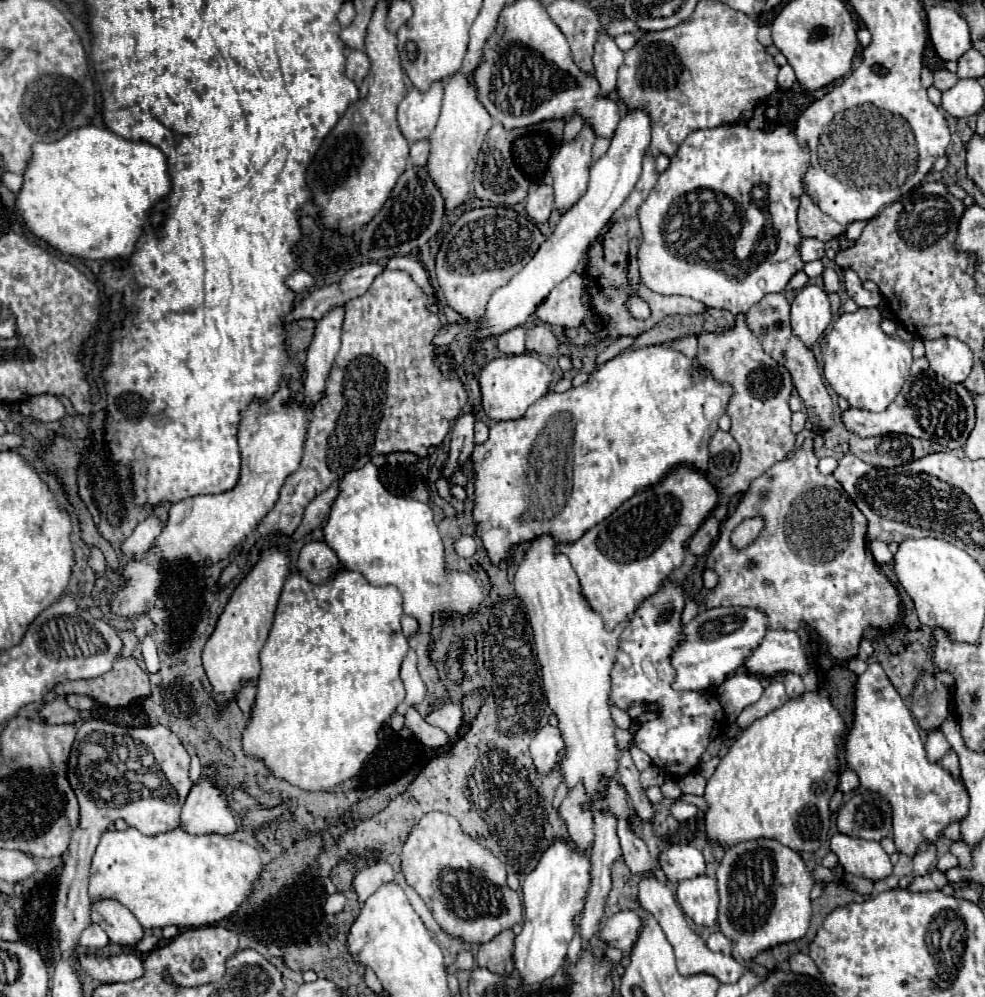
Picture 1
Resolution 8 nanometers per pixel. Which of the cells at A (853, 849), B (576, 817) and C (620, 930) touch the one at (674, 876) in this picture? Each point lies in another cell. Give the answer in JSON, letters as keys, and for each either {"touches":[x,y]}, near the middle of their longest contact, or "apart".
{"A":"apart","B":"apart","C":"apart"}

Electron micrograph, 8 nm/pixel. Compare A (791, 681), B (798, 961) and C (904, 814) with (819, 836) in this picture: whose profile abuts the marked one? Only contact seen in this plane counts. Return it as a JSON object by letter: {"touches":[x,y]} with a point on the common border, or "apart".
{"A":{"touches":[798,695]},"B":"apart","C":{"touches":[844,738]}}

